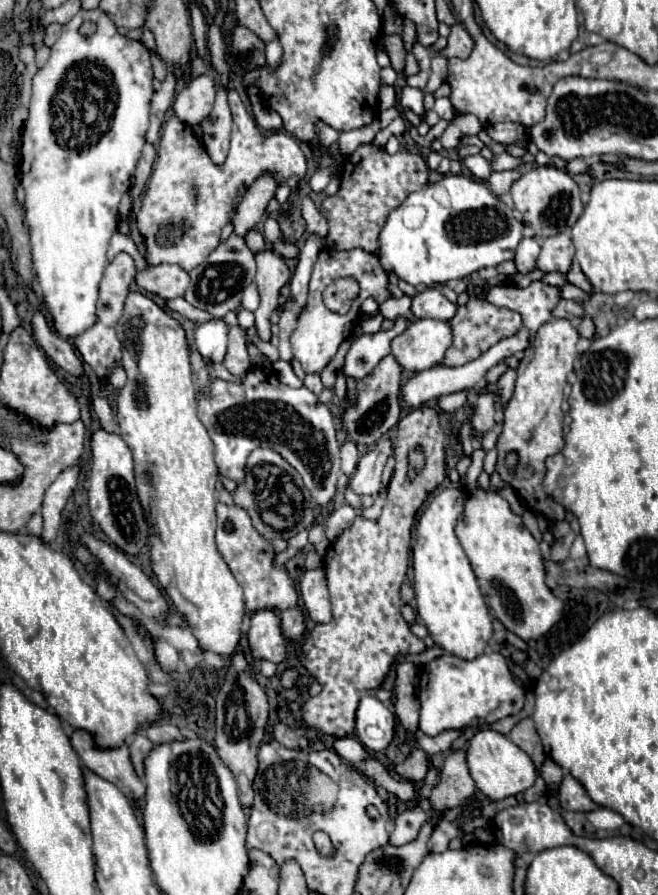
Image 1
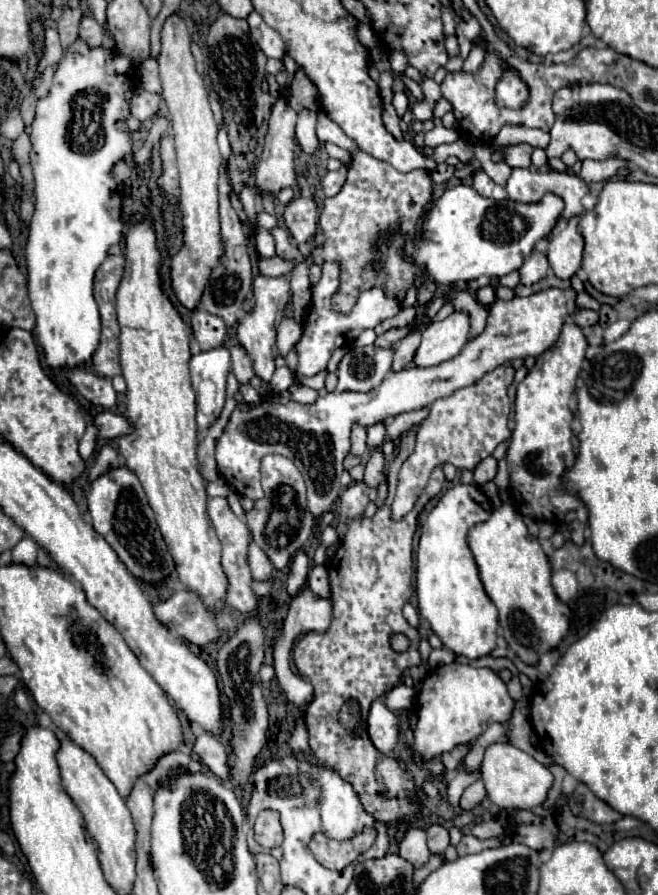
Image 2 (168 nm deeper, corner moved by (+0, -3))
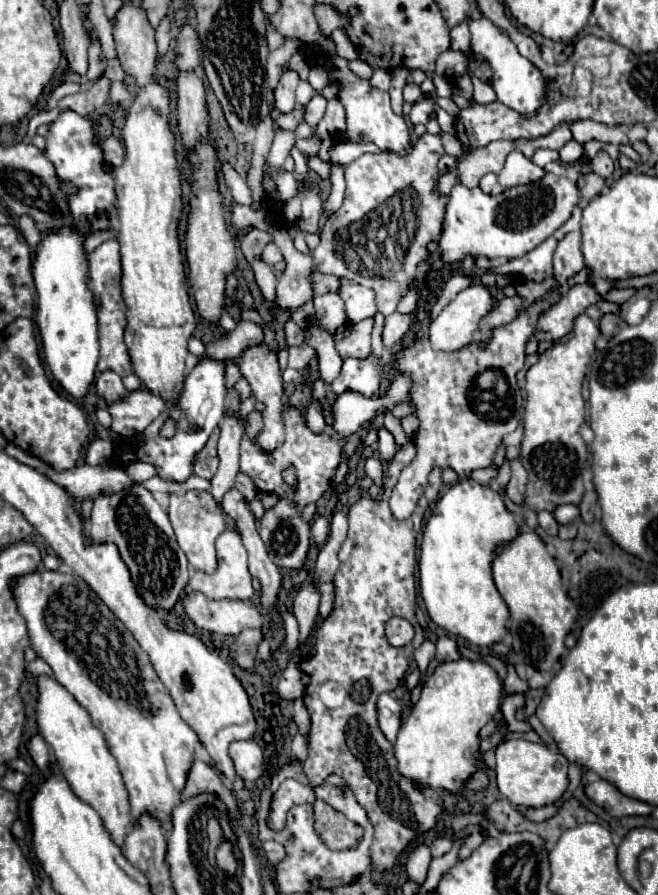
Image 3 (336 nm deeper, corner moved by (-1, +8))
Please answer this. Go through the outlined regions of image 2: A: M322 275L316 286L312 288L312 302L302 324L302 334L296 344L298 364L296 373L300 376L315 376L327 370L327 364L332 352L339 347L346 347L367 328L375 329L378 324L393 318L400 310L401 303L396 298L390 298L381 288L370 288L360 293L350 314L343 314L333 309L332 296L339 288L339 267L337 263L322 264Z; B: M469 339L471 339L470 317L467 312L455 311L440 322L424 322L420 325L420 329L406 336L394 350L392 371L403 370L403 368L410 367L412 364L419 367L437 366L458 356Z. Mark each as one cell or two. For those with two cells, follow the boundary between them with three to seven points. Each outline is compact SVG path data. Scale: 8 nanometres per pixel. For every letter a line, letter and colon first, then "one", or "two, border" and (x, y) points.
A: one
B: two, border (430, 323), (421, 334), (420, 344), (416, 348), (412, 360), (413, 363)

